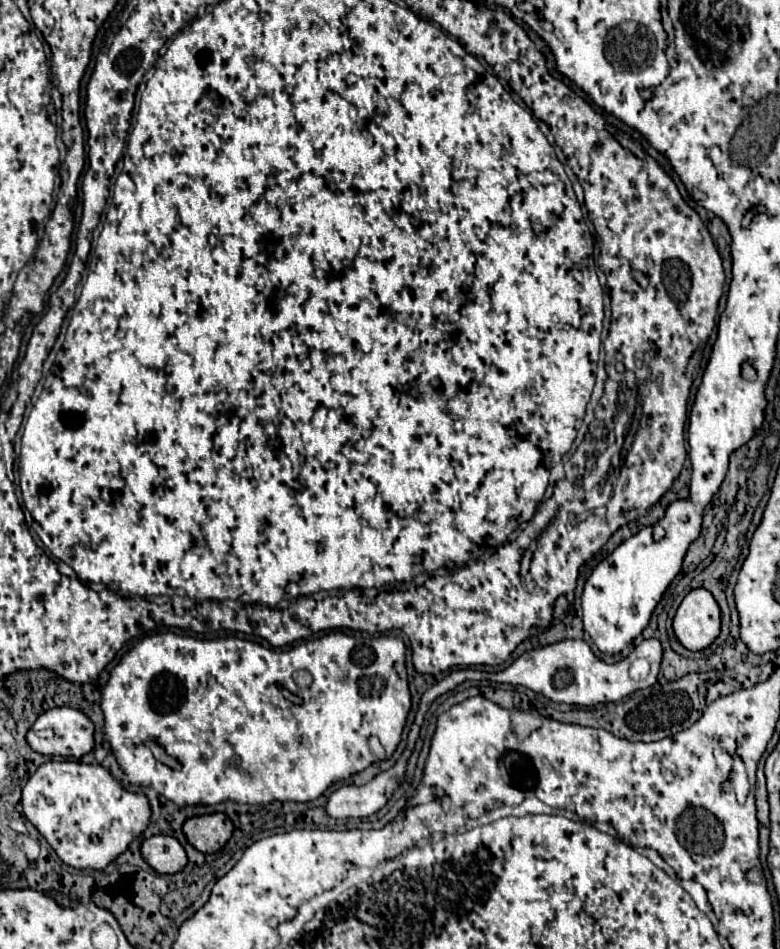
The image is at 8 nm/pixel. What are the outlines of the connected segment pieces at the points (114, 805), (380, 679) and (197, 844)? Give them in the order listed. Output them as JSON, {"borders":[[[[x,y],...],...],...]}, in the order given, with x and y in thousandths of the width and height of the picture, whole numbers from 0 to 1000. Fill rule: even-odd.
{"borders":[[[[65,801],[47,809],[47,813],[29,828],[29,856],[35,864],[50,875],[50,879],[65,889],[73,902],[94,915],[122,915],[132,917],[142,906],[147,906],[163,891],[183,879],[191,868],[194,851],[183,837],[163,835],[132,807],[101,805],[88,801]]],[[[206,666],[206,668],[194,668],[176,677],[168,685],[160,687],[160,691],[153,695],[153,700],[145,704],[137,721],[129,727],[129,748],[135,754],[132,771],[135,778],[142,786],[142,792],[147,795],[153,809],[158,816],[165,818],[168,828],[183,828],[199,832],[204,839],[212,839],[214,843],[224,845],[227,849],[237,847],[265,847],[276,849],[281,845],[299,843],[304,847],[345,847],[350,843],[358,845],[396,845],[409,841],[424,826],[437,824],[458,813],[465,813],[471,807],[486,801],[499,801],[514,782],[514,773],[519,767],[522,752],[527,748],[527,731],[524,731],[524,721],[522,721],[522,704],[519,704],[519,679],[512,670],[447,670],[440,666],[424,666],[419,670],[388,677],[383,681],[376,681],[368,685],[345,685],[329,677],[309,674],[304,670],[291,670],[291,672],[278,672],[278,674],[253,674],[245,670],[227,670],[222,666]],[[378,706],[396,706],[401,712],[399,725],[383,727],[376,721],[376,708]],[[358,723],[368,723],[376,731],[386,729],[388,742],[378,744],[371,738],[363,736]],[[473,778],[483,778],[488,784],[488,795],[483,797],[476,792]],[[186,780],[199,780],[214,795],[224,797],[227,803],[232,805],[232,811],[219,811],[204,801],[196,799],[194,790],[183,784]]],[[[288,858],[247,860],[235,868],[235,879],[240,881],[242,889],[260,900],[281,898],[296,883],[296,877],[299,866]]]]}

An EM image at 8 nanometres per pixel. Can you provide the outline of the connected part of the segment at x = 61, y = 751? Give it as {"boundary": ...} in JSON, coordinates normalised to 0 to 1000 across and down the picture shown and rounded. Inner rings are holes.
{"boundary":[[[78,744],[55,750],[35,771],[35,782],[45,792],[58,797],[81,797],[101,801],[106,795],[119,790],[119,763],[96,746]],[[65,767],[68,778],[50,778],[47,771]]]}

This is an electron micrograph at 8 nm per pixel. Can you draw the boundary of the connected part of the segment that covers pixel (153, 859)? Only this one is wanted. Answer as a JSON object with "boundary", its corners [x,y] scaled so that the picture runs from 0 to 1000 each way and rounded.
{"boundary":[[[194,881],[181,889],[183,906],[204,921],[227,921],[240,910],[235,891],[222,881]]]}

